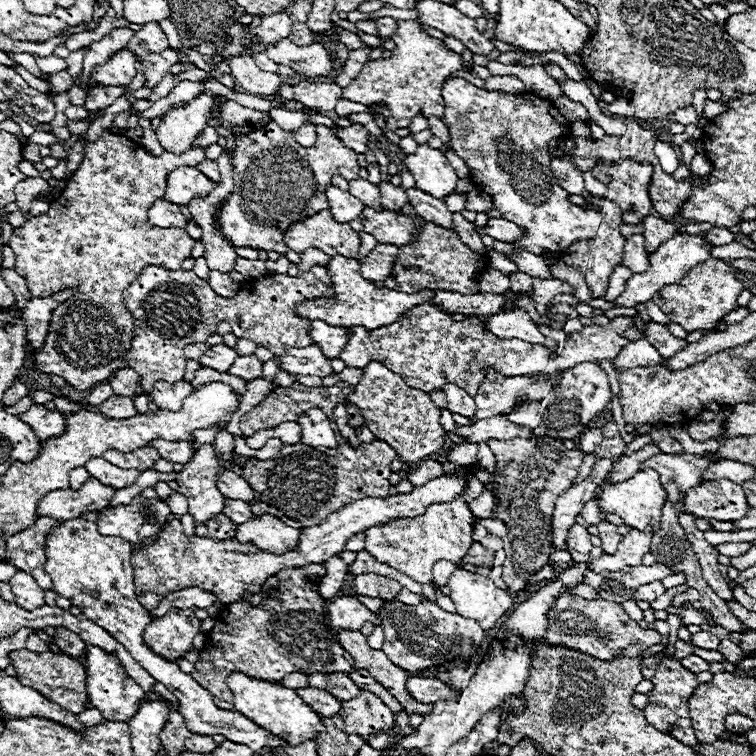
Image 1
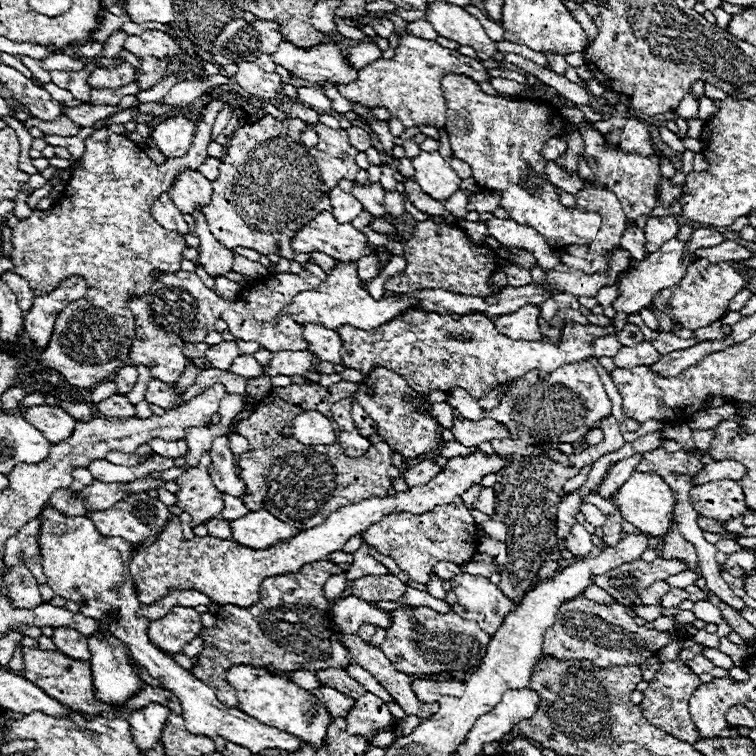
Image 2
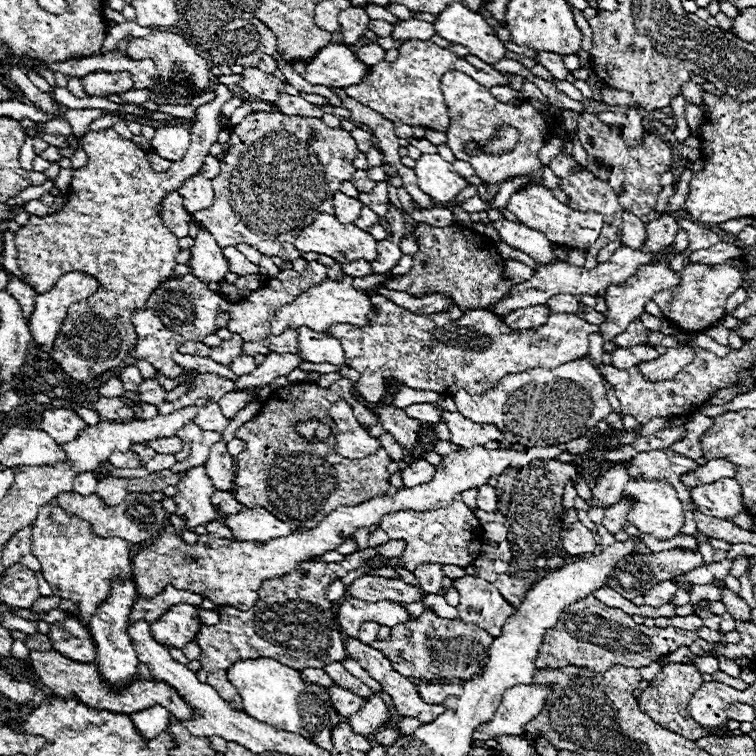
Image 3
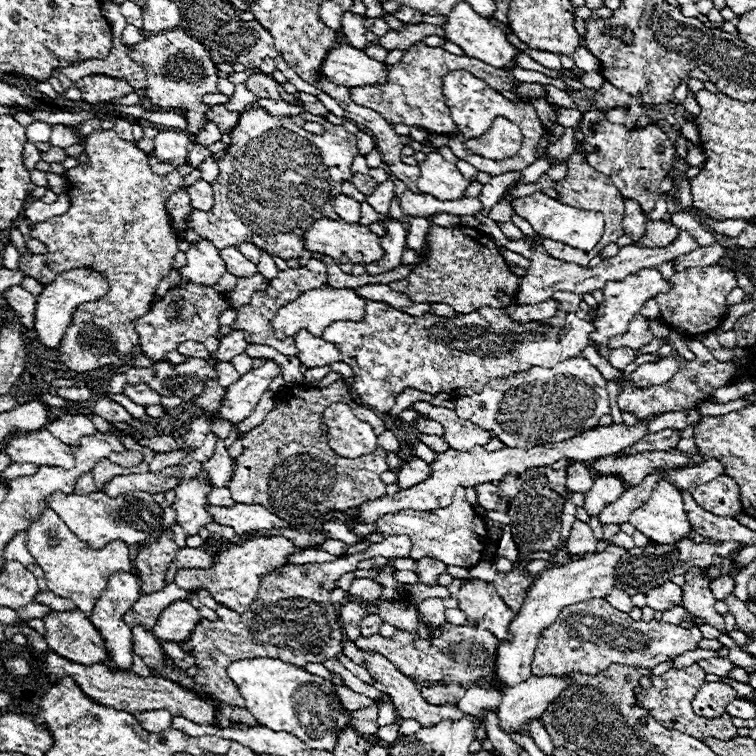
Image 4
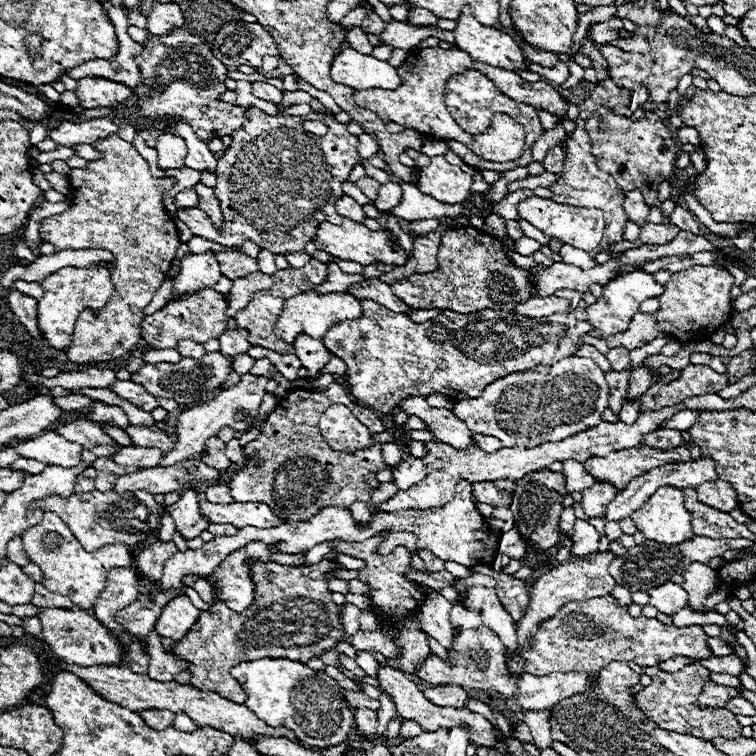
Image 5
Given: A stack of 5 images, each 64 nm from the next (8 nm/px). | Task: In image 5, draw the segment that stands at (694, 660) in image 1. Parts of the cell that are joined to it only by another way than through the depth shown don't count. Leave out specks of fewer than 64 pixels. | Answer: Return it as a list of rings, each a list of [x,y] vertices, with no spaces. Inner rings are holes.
[[[730,654],[730,656],[716,656],[712,660],[700,660],[700,664],[704,664],[708,670],[718,672],[718,674],[730,674],[730,676],[740,676],[742,672],[746,672],[746,662],[742,662],[738,656]]]

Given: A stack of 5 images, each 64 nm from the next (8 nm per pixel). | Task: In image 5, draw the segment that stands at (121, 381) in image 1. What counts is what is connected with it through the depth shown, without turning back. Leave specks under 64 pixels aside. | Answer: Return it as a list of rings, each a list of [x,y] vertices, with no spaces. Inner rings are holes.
[[[220,350],[204,354],[202,358],[182,358],[178,364],[174,362],[158,362],[158,364],[144,364],[136,374],[132,374],[132,382],[142,384],[152,396],[156,398],[172,398],[178,404],[202,404],[206,400],[212,400],[220,386],[228,380],[228,374],[232,370],[234,356],[224,356]]]

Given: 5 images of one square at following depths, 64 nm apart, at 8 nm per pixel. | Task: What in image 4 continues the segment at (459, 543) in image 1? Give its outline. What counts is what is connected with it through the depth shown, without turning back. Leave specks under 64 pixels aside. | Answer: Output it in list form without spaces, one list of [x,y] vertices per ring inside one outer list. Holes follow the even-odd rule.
[[[456,488],[454,494],[454,502],[446,508],[440,510],[432,510],[432,512],[418,512],[418,510],[400,510],[396,514],[384,514],[376,520],[376,532],[388,534],[388,536],[396,536],[396,534],[408,534],[412,538],[412,552],[410,558],[438,558],[440,562],[454,564],[454,566],[462,566],[462,568],[472,568],[474,564],[478,564],[484,554],[486,548],[490,546],[490,538],[488,538],[488,528],[486,522],[478,516],[478,512],[466,502],[464,496],[464,488]]]

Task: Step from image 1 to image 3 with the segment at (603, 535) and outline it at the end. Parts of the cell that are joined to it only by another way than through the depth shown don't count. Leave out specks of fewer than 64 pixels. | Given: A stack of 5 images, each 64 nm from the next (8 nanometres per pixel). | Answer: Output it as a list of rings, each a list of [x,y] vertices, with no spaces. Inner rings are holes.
[[[624,496],[620,502],[604,508],[604,520],[602,520],[602,526],[610,532],[610,534],[616,534],[618,530],[622,530],[622,526],[626,524],[626,516],[632,508],[632,498],[630,496]]]

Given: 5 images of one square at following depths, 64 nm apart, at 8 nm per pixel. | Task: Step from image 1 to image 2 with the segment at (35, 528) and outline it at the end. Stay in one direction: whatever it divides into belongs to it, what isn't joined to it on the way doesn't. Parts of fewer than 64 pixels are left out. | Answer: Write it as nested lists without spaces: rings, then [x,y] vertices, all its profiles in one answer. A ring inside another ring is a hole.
[[[34,518],[26,526],[22,526],[12,538],[6,540],[4,548],[4,564],[16,566],[24,564],[28,570],[34,572],[36,580],[46,582],[46,576],[43,574],[42,560],[38,548],[38,528],[40,528],[40,518]]]

